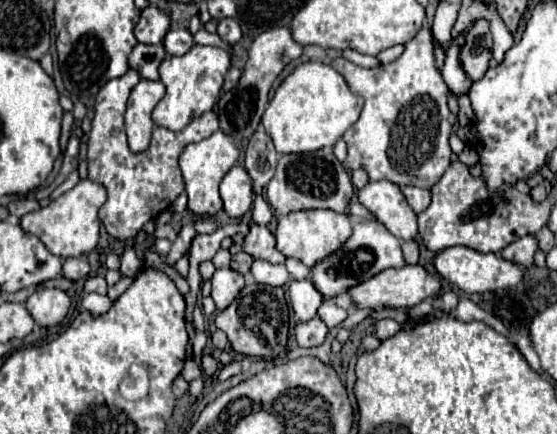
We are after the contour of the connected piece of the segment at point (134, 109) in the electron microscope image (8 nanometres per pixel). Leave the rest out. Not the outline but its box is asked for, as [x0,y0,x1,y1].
[126,79,166,153]

